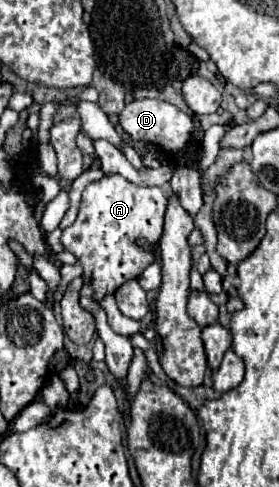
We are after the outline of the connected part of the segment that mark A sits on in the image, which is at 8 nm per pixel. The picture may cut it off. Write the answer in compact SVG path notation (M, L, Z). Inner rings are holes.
M104 175L100 181L86 185L78 217L62 231L60 243L82 265L82 281L94 289L92 297L98 303L156 261L154 249L162 235L166 203L168 191L164 187L138 187L122 175ZM138 241L146 241L148 249L140 247Z

